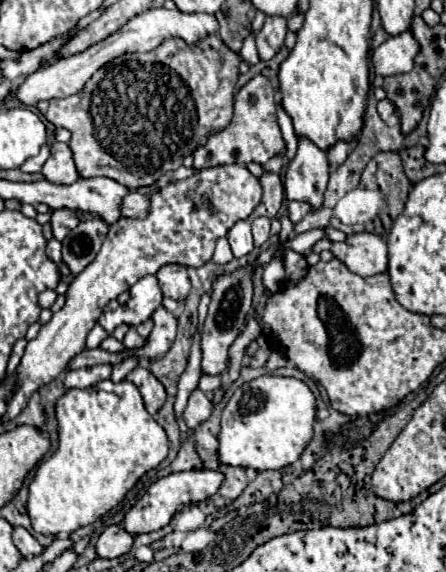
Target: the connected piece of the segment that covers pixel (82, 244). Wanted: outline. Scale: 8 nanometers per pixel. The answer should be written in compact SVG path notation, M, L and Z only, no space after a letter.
M103 219L81 221L69 235L63 239L63 261L69 265L71 273L81 273L99 253L101 243L109 231L109 225Z

